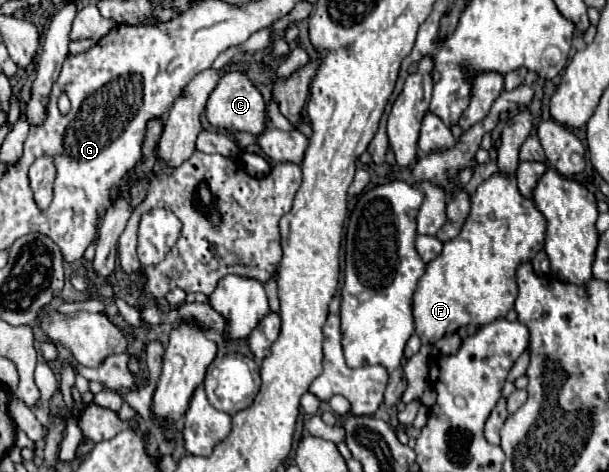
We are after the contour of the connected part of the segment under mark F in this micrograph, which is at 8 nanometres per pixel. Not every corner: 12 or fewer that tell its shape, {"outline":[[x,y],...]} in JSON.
{"outline":[[493,174],[427,264],[415,332],[437,342],[513,308],[547,220]]}

